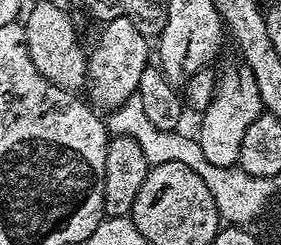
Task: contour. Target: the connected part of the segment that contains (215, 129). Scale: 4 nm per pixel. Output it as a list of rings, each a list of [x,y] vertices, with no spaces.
[[[236,62],[227,64],[223,69],[220,68],[213,100],[200,116],[202,119],[199,142],[203,154],[206,155],[207,161],[211,161],[211,165],[219,167],[238,166],[243,135],[263,112],[259,85],[255,85],[253,70],[245,66],[244,62]]]

